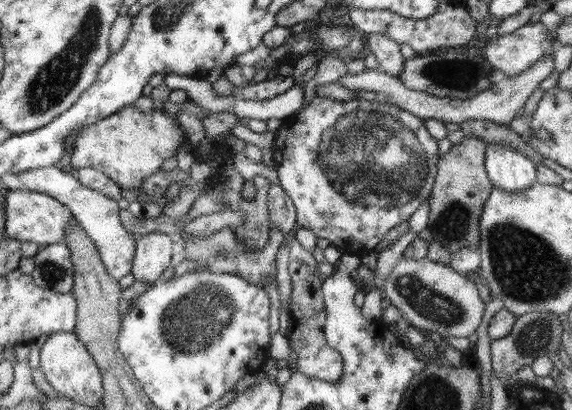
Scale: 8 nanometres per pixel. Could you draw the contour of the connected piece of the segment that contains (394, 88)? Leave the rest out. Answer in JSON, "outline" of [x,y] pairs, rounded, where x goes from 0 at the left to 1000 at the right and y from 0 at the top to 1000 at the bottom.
{"outline":[[[969,132],[944,141],[941,151],[934,151],[923,171],[916,171],[913,180],[902,185],[879,185],[872,200],[867,200],[860,215],[818,239],[818,244],[804,244],[801,239],[764,237],[741,222],[717,217],[703,202],[698,188],[687,188],[675,180],[663,166],[636,168],[628,180],[615,180],[610,173],[589,195],[589,202],[608,220],[643,220],[643,224],[657,224],[670,246],[698,259],[710,273],[719,273],[722,283],[731,283],[738,293],[757,290],[769,293],[776,300],[790,300],[808,305],[822,293],[843,293],[869,300],[874,305],[892,305],[909,268],[916,263],[925,234],[944,210],[944,200],[951,195],[969,166]]]}

